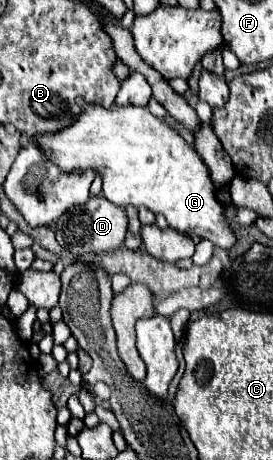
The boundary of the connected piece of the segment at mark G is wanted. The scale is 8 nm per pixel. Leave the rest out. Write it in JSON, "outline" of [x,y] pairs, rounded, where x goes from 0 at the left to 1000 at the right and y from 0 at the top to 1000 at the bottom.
{"outline":[[[304,224],[304,246],[260,276],[238,276],[209,293],[136,298],[136,311],[194,346],[194,354],[216,354],[216,363],[238,372],[341,363],[355,376],[370,376],[377,424],[407,441],[429,441],[451,450],[465,450],[473,441],[495,450],[531,446],[560,463],[597,463],[626,498],[692,507],[692,511],[729,511],[736,520],[766,520],[788,537],[824,546],[839,546],[868,528],[853,498],[824,480],[824,450],[788,428],[788,398],[773,393],[758,359],[722,337],[722,328],[626,272],[553,250],[538,233],[473,228],[473,233],[377,237],[355,228]]]}

